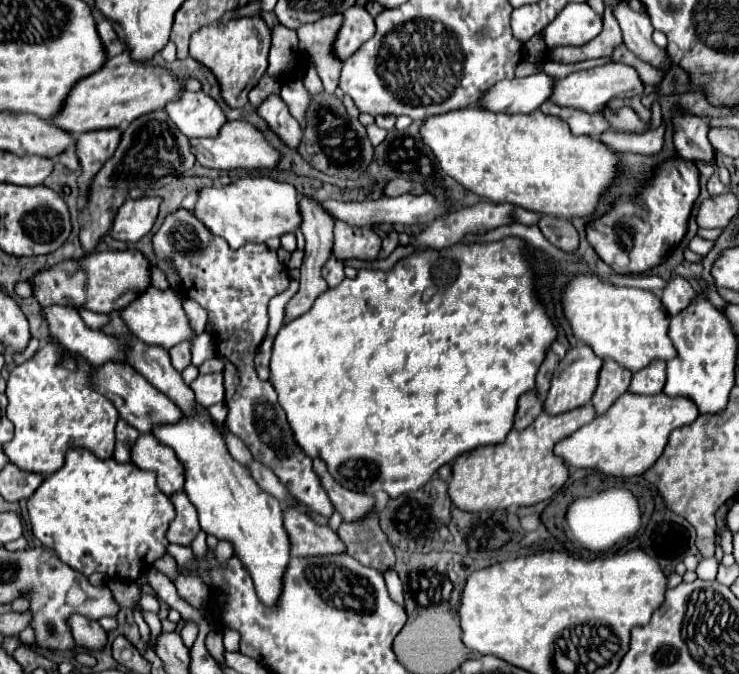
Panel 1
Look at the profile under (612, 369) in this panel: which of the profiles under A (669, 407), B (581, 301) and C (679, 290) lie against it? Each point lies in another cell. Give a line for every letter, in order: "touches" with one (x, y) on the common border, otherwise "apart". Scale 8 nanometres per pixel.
A: touches (613, 403)
B: touches (620, 364)
C: apart

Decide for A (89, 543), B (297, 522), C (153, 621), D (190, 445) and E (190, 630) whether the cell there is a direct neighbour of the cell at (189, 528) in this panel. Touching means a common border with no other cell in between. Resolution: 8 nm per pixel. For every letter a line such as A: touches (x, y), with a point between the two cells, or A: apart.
A: touches (171, 520)
B: apart
C: apart
D: touches (194, 506)
E: apart

